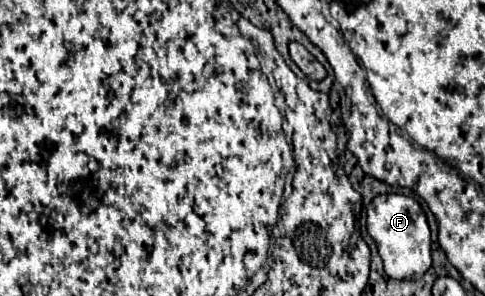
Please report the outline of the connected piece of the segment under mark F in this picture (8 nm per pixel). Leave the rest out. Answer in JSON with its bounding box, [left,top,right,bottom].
[366,195,430,279]

